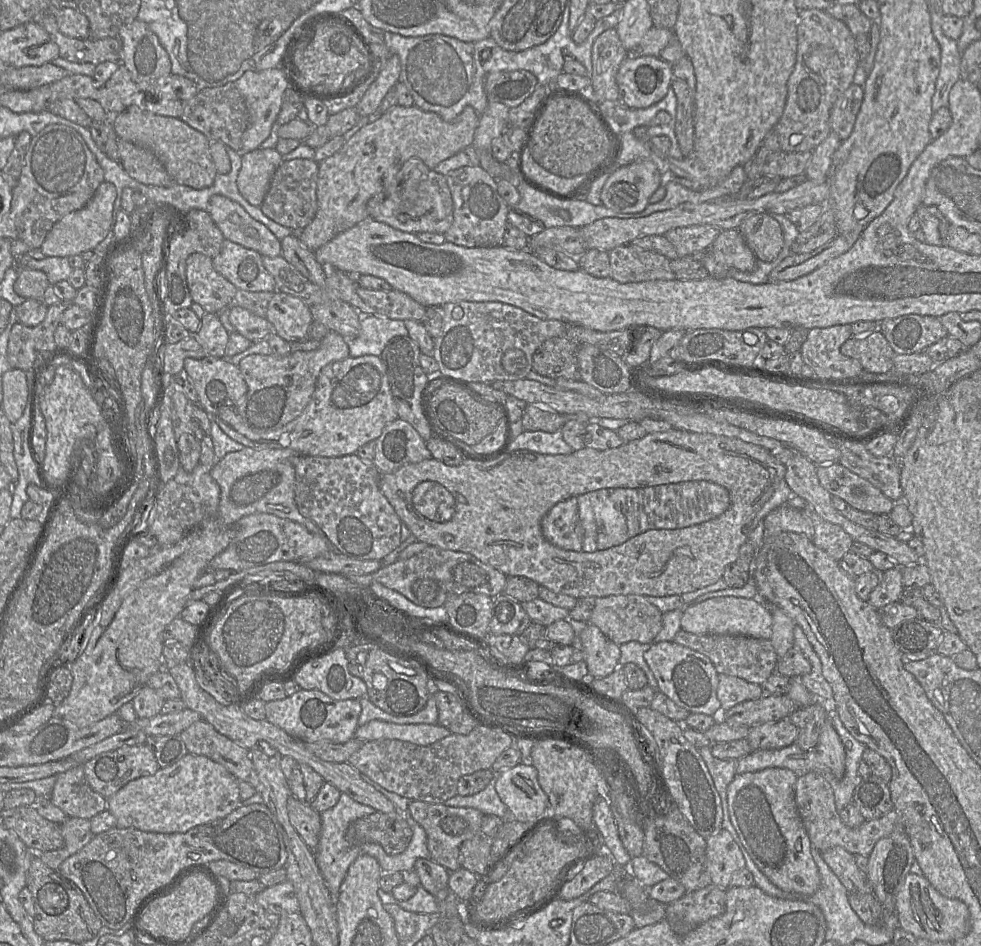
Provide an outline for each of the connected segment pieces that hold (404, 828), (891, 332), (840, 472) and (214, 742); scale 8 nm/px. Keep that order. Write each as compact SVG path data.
M407 812L382 813L357 819L346 831L351 845L379 844L386 854L398 855L405 851L412 839L412 829L407 822Z
M909 314L878 323L895 354L913 354L948 336L939 317Z
M839 462L817 465L820 484L832 496L838 496L851 507L875 515L890 514L895 502L866 479Z
M201 719L180 734L189 753L204 755L213 761L222 764L238 780L251 784L255 789L259 787L260 780L254 768L250 750L240 746L233 740L219 733L210 723Z

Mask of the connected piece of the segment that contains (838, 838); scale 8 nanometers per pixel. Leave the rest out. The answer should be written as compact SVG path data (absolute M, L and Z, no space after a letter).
M809 772L797 778L795 800L811 844L820 853L832 847L840 846L852 855L859 854L869 857L876 843L881 838L890 835L900 824L897 813L892 811L881 818L866 820L858 827L847 826L842 822L839 811L836 809L831 785L817 772Z

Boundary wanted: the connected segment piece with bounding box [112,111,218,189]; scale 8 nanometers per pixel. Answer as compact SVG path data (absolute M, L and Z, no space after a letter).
M123 111L112 116L112 124L120 139L150 150L160 160L175 183L194 189L213 185L218 172L210 154L209 141L204 134L180 118L150 112Z

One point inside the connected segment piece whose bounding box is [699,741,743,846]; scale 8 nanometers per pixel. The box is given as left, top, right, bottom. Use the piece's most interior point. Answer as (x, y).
(722, 771)

